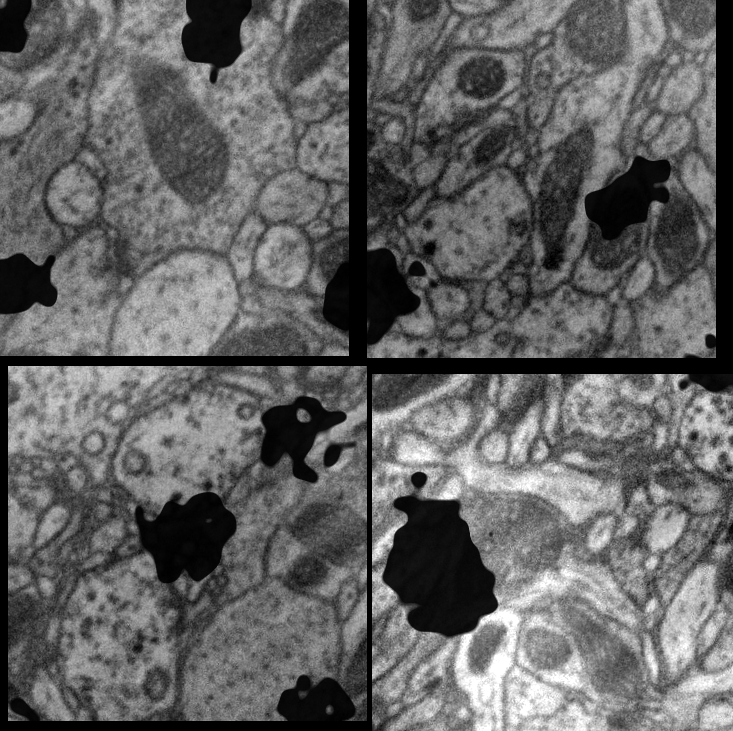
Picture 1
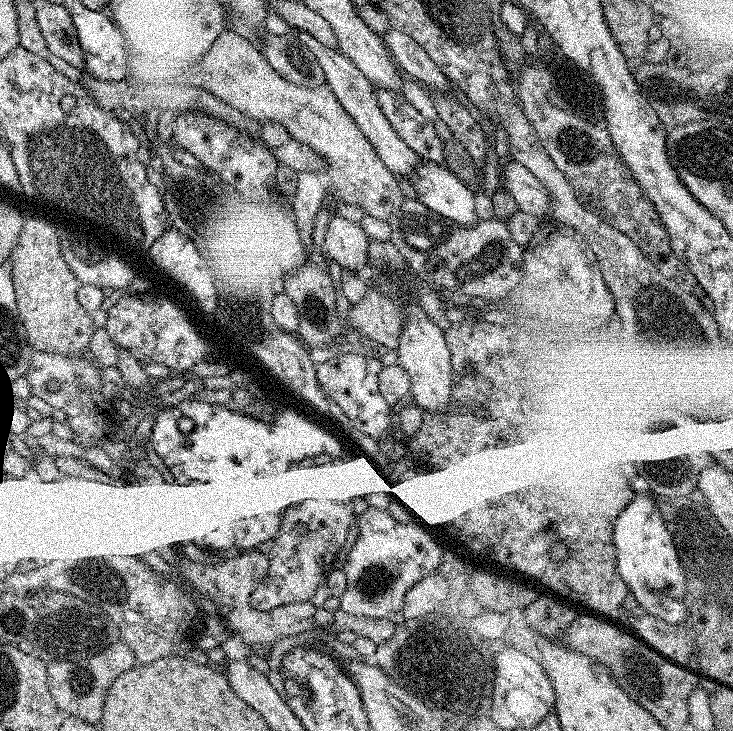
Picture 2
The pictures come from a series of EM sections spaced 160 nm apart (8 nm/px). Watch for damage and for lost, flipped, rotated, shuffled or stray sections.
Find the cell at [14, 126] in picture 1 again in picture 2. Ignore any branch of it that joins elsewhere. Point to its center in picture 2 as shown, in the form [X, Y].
[669, 465]

